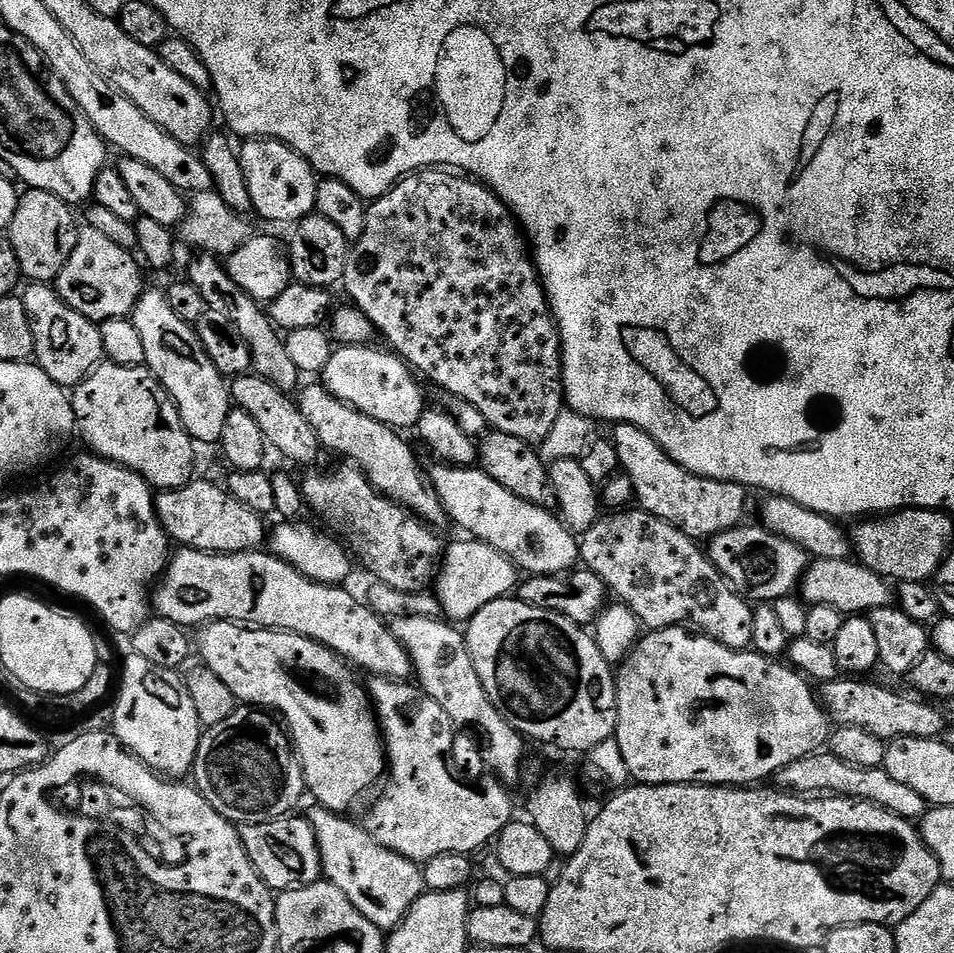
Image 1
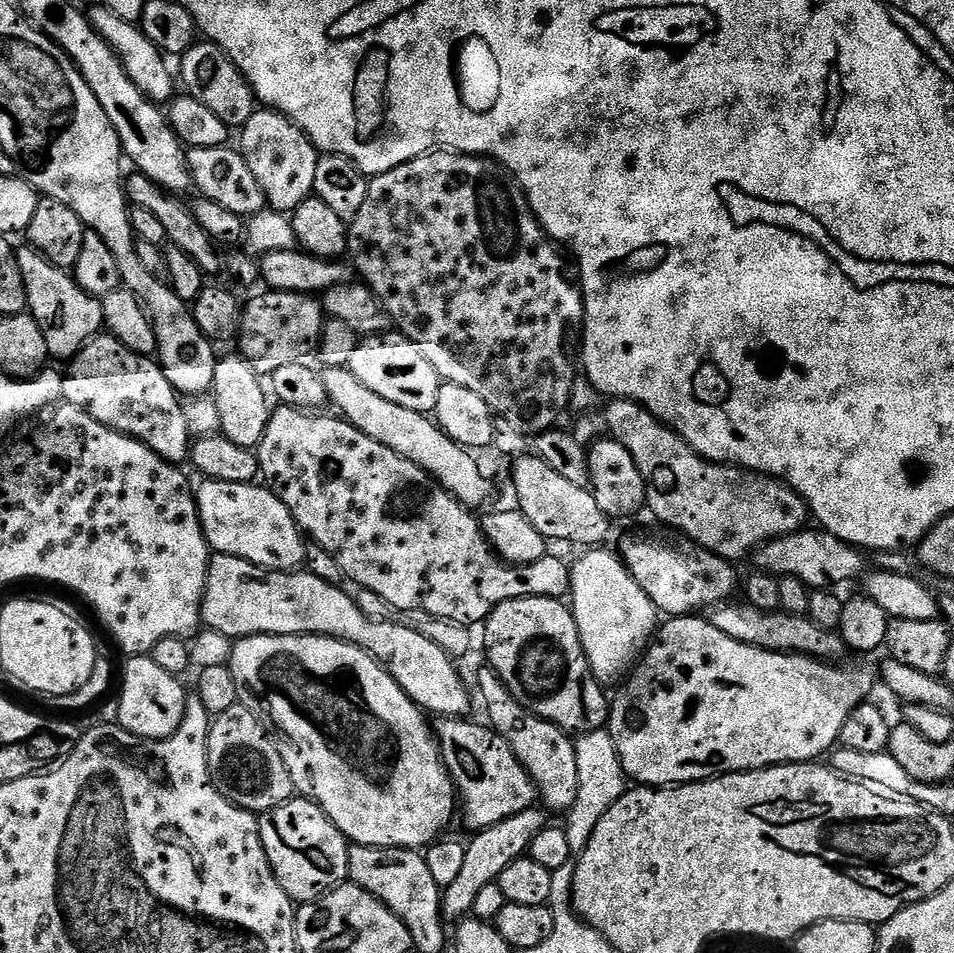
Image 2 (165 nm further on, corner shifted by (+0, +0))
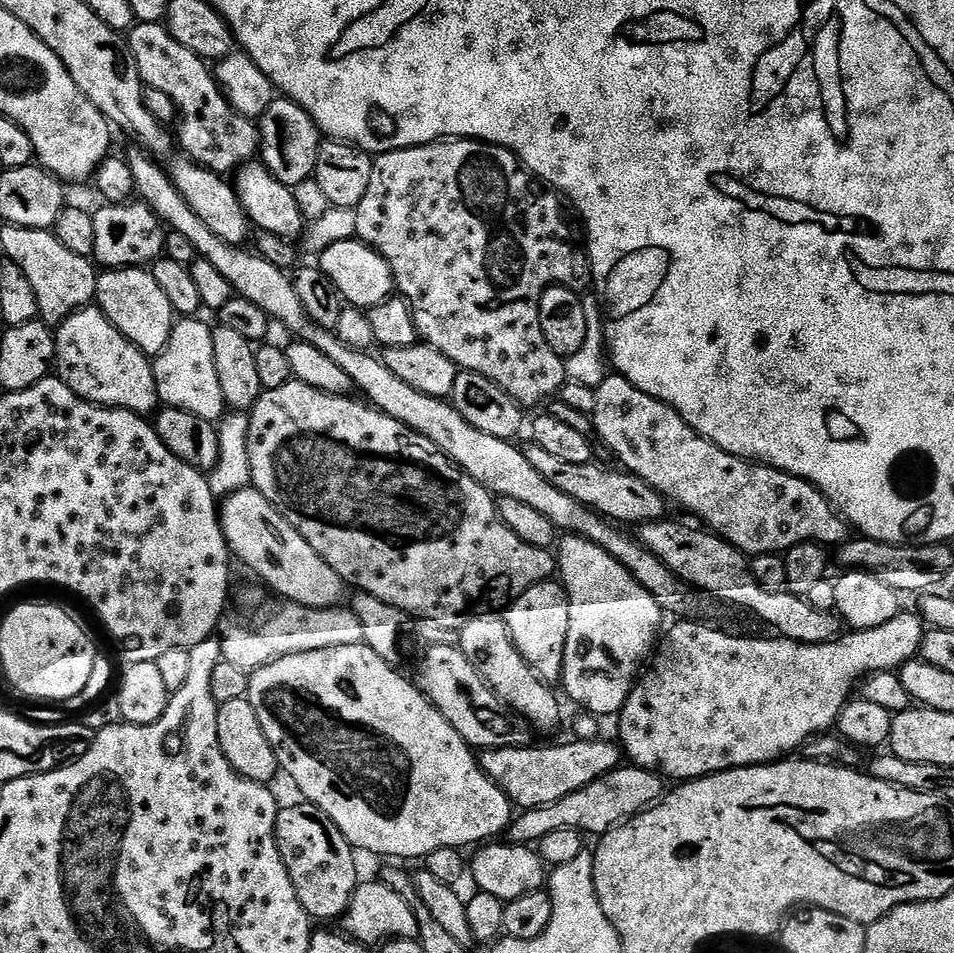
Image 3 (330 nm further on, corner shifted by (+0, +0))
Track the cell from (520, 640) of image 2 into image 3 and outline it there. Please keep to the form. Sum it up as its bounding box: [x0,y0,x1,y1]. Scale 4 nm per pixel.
[502,582,570,686]

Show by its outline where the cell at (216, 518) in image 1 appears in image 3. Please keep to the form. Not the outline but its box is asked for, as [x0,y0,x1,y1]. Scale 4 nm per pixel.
[218,486,346,609]

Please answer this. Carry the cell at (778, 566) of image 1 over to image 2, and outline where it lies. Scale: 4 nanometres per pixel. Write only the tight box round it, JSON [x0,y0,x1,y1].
[755,530,866,590]

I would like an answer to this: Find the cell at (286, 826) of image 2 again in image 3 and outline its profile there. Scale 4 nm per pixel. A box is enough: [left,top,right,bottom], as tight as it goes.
[276,803,358,921]

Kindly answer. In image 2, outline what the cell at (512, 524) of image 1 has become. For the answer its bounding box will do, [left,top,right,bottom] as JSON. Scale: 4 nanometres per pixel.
[322,368,492,510]

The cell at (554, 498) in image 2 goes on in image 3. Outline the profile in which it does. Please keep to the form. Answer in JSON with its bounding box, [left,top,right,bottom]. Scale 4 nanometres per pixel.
[638,518,842,644]

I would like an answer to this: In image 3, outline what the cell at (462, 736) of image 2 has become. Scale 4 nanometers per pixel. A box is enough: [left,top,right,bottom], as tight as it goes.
[479,738,622,810]

